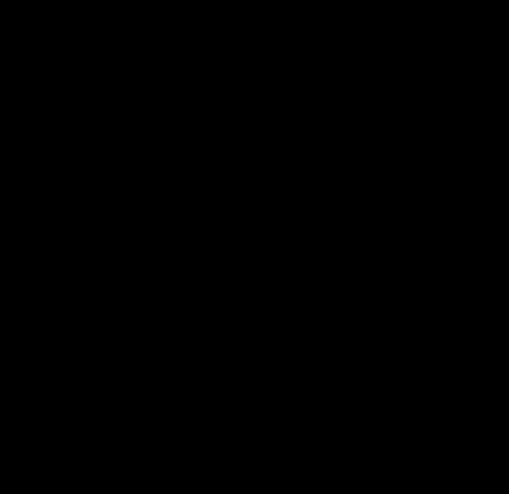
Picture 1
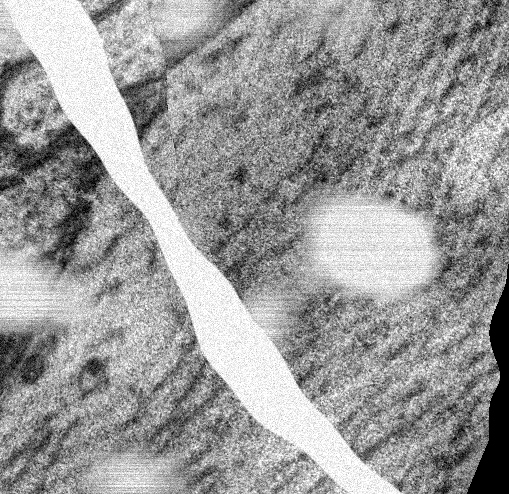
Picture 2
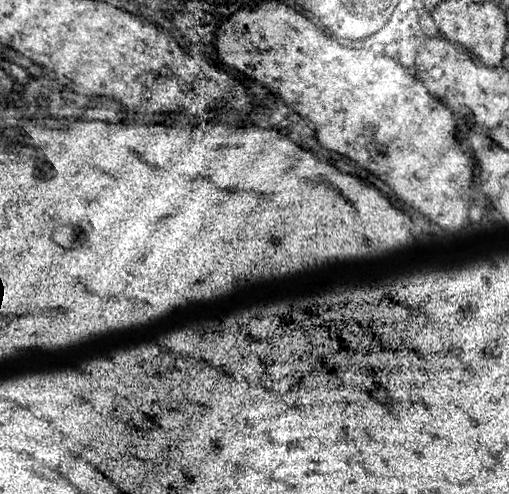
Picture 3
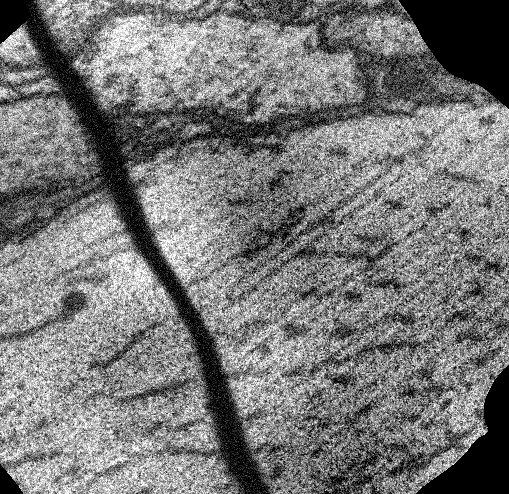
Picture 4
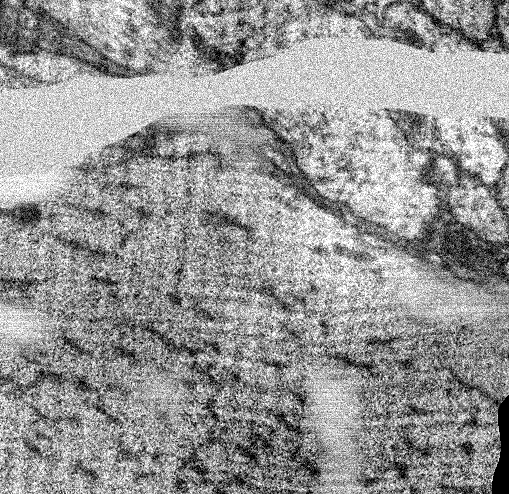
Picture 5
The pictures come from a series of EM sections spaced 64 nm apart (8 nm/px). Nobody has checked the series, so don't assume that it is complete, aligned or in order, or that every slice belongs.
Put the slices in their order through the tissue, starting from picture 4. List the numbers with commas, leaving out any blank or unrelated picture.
4, 5, 3, 2

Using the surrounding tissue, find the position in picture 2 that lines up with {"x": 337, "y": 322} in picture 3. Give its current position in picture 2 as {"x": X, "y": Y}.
{"x": 406, "y": 129}

